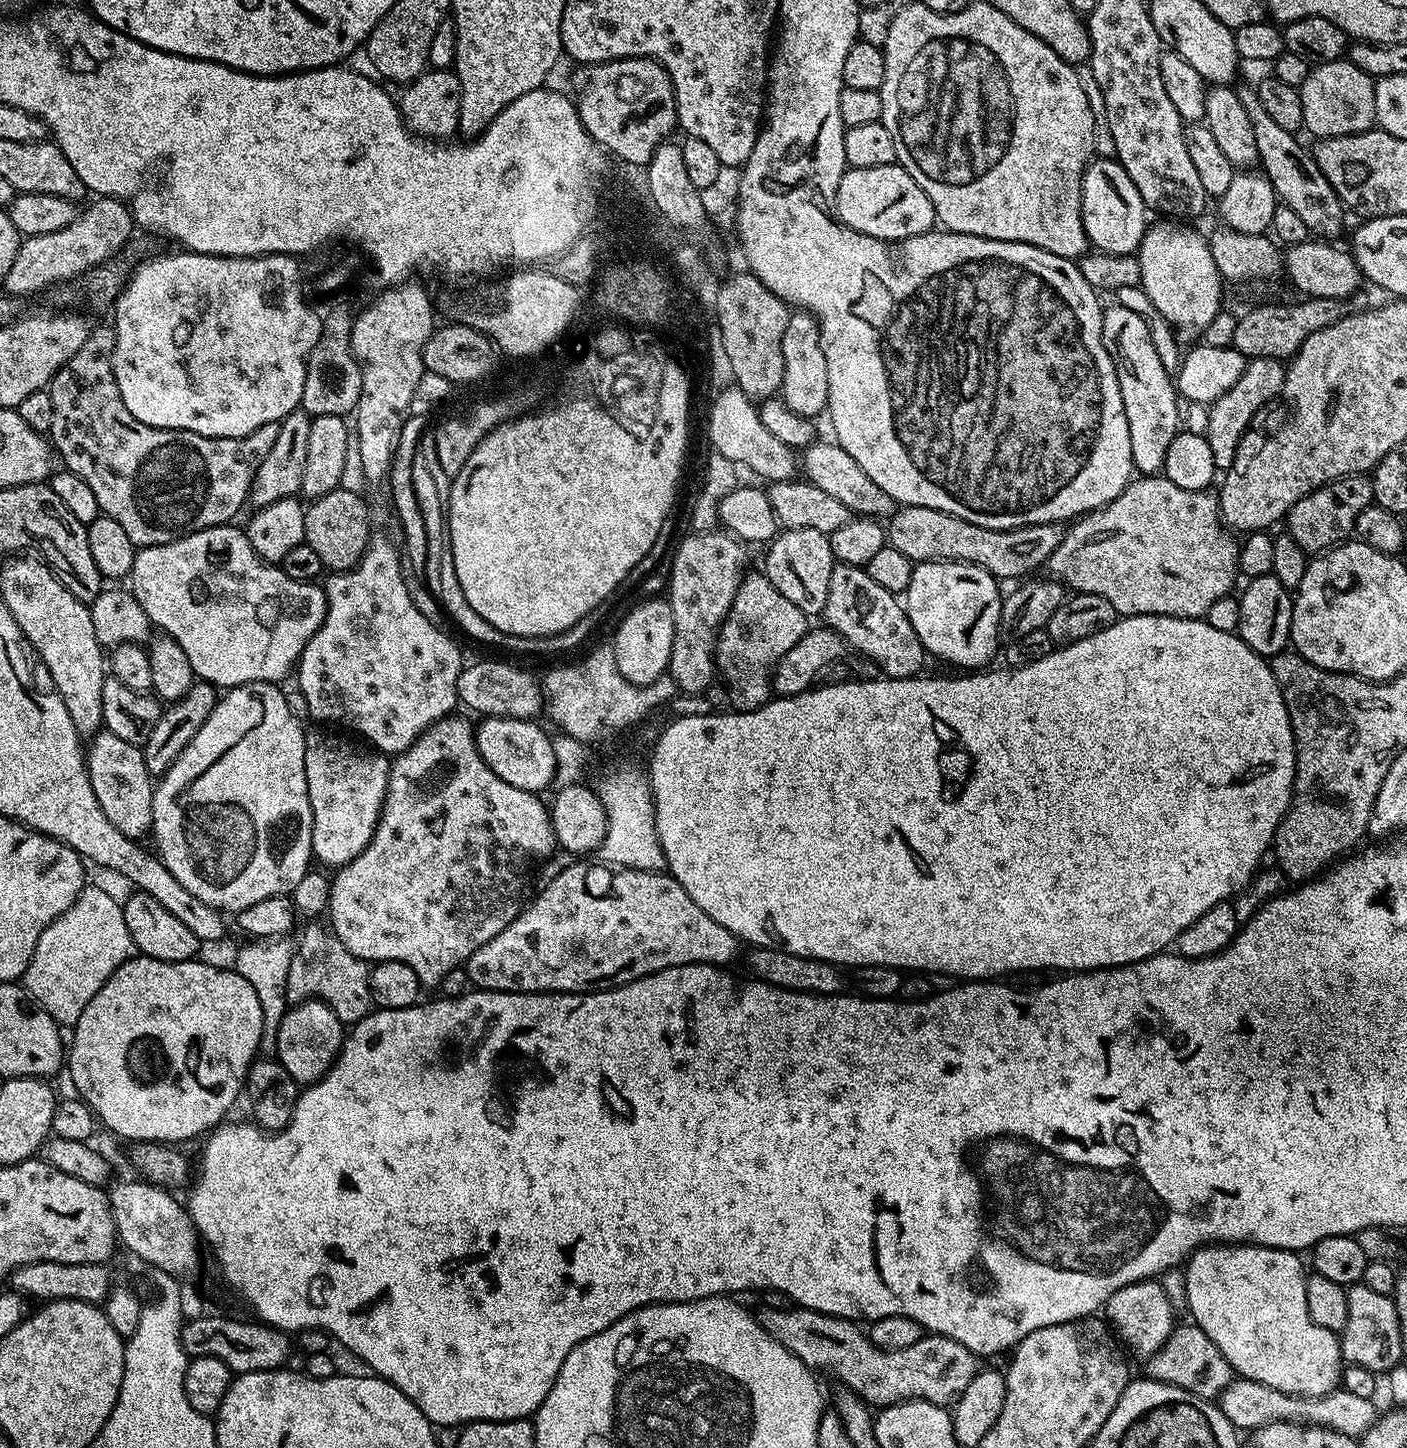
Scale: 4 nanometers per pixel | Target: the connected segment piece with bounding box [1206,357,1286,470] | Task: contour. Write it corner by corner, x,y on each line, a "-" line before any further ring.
1258,357
1249,359
1244,373
1238,382
1226,389
1217,400
1210,404
1208,412
1208,429
1206,435
1210,442
1210,450
1214,453
1214,466
1217,470
1227,470
1234,462
1234,454
1238,450
1238,442
1245,432
1253,427
1252,419
1284,390
1284,374
1286,368
1274,357

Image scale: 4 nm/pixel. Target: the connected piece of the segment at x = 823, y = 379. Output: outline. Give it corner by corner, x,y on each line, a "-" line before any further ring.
796,310
791,313
786,322
786,334
782,336
782,362
784,377
779,395
784,404
794,410
794,414
816,418
828,406
828,391
830,378
826,370
826,354
824,345
820,342
820,324
810,312

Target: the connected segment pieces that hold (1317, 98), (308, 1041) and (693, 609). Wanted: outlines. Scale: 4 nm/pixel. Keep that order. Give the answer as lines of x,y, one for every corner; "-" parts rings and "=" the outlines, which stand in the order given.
1346,58
1327,60
1311,69
1302,82
1302,118
1304,128
1312,131
1316,138
1330,136
1353,136
1359,132
1369,131
1376,124
1374,114
1374,86
1376,80
1368,76
1358,66
=
308,999
300,1004
291,1005
277,1028
277,1054
275,1059
279,1060
282,1066
286,1066
286,1074
296,1080
297,1085
307,1086
315,1080
322,1079
331,1070
336,1055
344,1045
346,1025
334,1014
334,1010
321,999
=
720,530
691,535
670,556
672,572
666,589
666,599
674,614
674,646
670,650
667,675
681,693
690,696
707,693
712,676
714,680
716,636
746,575
744,563
749,551
735,536

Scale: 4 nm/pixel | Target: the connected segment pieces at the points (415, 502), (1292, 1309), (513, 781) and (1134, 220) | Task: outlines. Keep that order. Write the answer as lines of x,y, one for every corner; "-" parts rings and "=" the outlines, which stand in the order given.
409,415
404,421
398,446
394,450
392,465
388,471
386,488
392,491
392,508
396,511
396,520
400,523
400,528
404,531
404,548
402,544
402,567
404,569
404,585
406,594
410,594
410,602
414,602
418,614
430,622
430,626
438,626
442,629
449,627
450,621
440,603
436,601
432,591
424,582
424,567
426,566
426,546
430,529
424,521
424,512
420,509
420,496
416,493
416,472
418,476
418,449
420,447
420,437
425,435
425,417
423,415
=
1205,1244
1196,1249
1183,1265
1186,1278
1186,1312
1222,1350
1237,1377
1262,1382
1291,1396
1324,1396
1337,1391
1342,1380
1342,1357
1337,1333
1318,1326
1306,1310
1306,1264
1295,1251
1267,1248
1261,1244
=
485,716
479,722
481,724
477,723
474,728
478,754
482,754
486,766
490,766
490,770
494,770
494,774
498,774
498,778
502,778
502,782
510,782
510,786
518,786
518,790
537,794
543,793
543,788
549,789
553,785
556,760
554,749
551,746
552,736
544,733
536,725
535,719
519,720
509,716
=
1096,158
1088,165
1082,182
1082,218
1088,243
1097,253
1130,255
1139,249
1150,223
1150,211
1119,160

